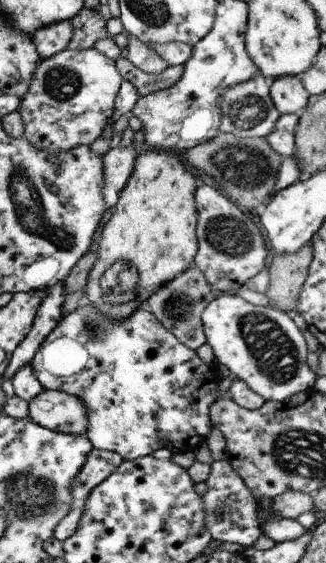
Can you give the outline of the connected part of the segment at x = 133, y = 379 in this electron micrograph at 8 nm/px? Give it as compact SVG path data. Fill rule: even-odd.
M83 303L71 313L64 315L58 326L48 334L48 338L36 352L31 360L31 365L45 389L61 390L65 393L81 398L81 401L87 406L88 430L85 435L93 444L93 448L117 452L123 460L134 460L151 455L159 448L168 448L172 454L178 452L197 452L197 450L206 442L210 436L213 424L209 417L209 408L218 400L218 384L223 374L218 368L218 364L201 361L198 354L191 348L188 348L183 342L180 342L169 330L161 326L160 321L146 308L140 306L129 317L123 319L111 319L104 313L101 313L92 303Z

